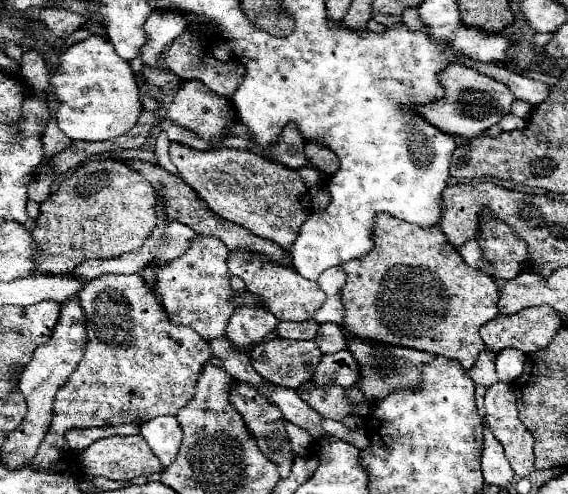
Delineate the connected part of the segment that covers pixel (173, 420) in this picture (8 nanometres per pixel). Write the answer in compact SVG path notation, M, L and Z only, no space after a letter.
M157 416L141 426L141 434L149 442L155 456L159 456L163 466L169 466L175 460L183 438L177 416Z

